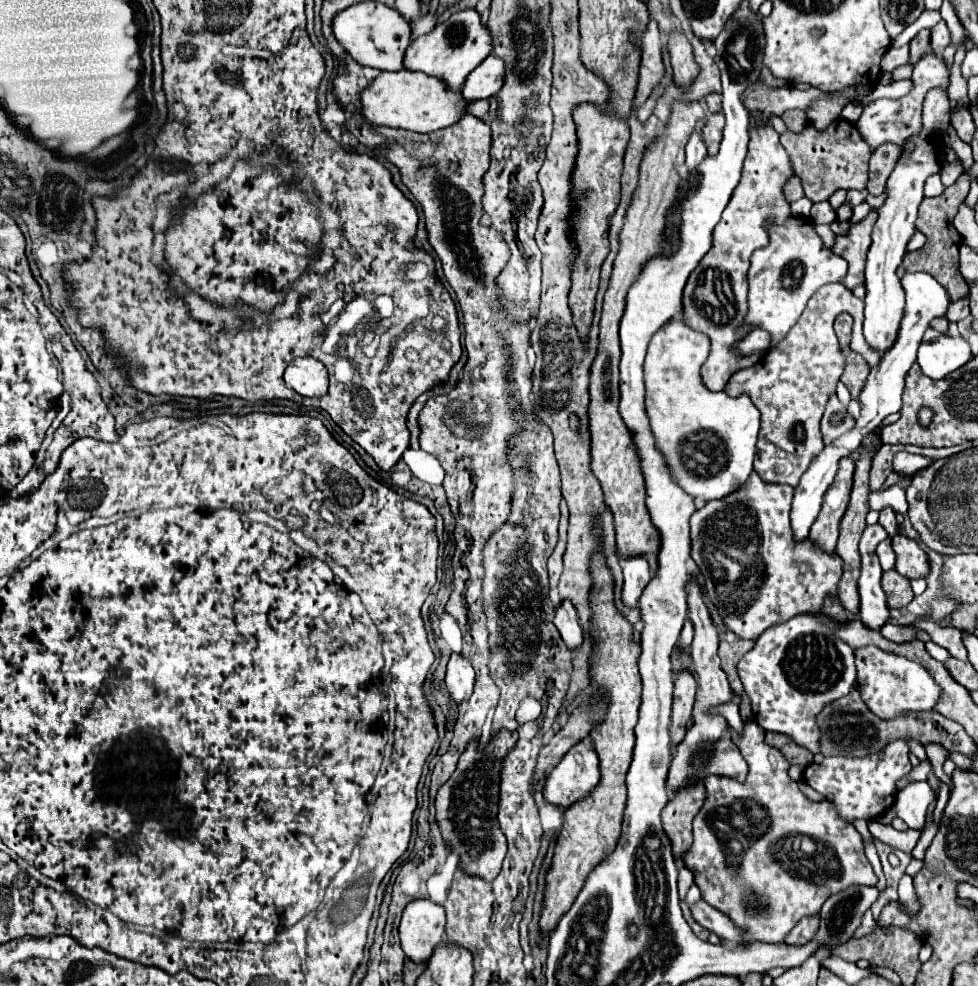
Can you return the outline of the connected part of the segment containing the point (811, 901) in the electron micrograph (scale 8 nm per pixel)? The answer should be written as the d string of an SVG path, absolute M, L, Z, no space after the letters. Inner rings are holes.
M756 721L744 725L744 737L732 731L732 739L750 769L746 783L708 777L706 801L696 815L694 843L684 867L692 871L702 899L744 929L744 945L752 941L782 943L792 927L802 917L816 915L832 893L850 885L872 887L878 877L864 855L862 835L856 827L844 821L830 801L810 801L798 789L798 783L788 777L788 761L778 749L766 745L764 729ZM756 807L766 811L768 829L754 829L758 827L754 823L764 821L750 811ZM740 817L748 825L742 825ZM806 837L814 843L814 853L802 851Z

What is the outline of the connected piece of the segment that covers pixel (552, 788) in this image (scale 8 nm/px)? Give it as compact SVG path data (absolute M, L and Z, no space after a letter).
M590 739L576 743L560 761L544 785L544 799L560 809L566 809L590 795L590 791L598 785L598 755L592 749Z

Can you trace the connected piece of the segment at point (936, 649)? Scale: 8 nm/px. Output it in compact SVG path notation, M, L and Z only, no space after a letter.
M928 641L928 643L926 643L926 649L928 649L928 653L930 653L934 659L938 659L938 661L942 661L942 663L950 659L950 653L948 653L944 647L936 645L934 641Z

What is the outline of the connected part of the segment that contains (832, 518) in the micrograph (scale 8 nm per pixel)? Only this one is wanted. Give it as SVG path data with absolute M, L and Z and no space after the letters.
M842 459L840 469L836 473L836 479L824 495L820 515L810 529L810 541L814 541L826 553L836 551L838 525L840 525L840 519L842 519L846 505L848 505L848 499L850 499L852 475L854 475L854 461Z

